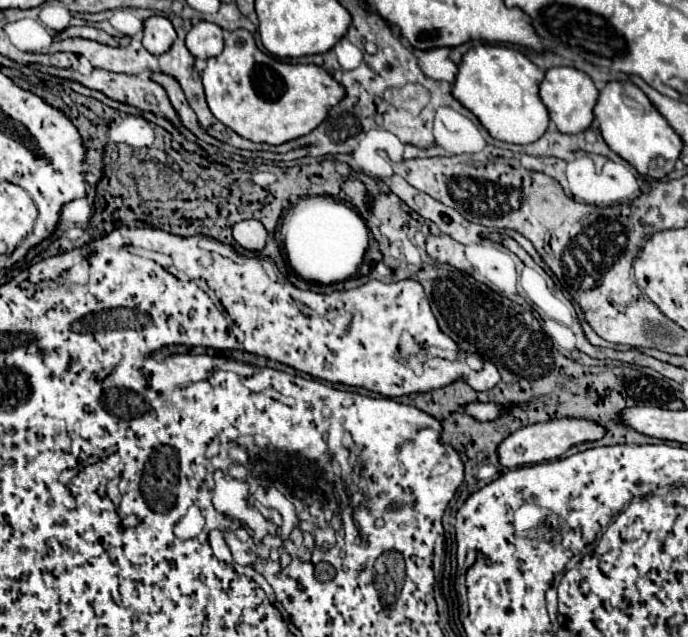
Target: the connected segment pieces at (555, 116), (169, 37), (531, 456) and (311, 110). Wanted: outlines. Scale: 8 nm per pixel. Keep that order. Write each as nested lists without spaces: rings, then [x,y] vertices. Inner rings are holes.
[[[550,68],[540,84],[540,98],[548,108],[548,116],[554,126],[564,134],[578,134],[584,132],[590,122],[594,120],[594,104],[598,98],[598,90],[590,76],[576,68]]]
[[[152,16],[144,22],[142,44],[150,54],[158,56],[158,54],[168,52],[174,40],[176,40],[176,32],[174,32],[172,22],[166,16]]]
[[[558,418],[558,420],[550,420],[550,422],[540,422],[540,424],[532,424],[532,426],[524,426],[516,432],[512,432],[508,438],[504,438],[498,448],[498,462],[504,468],[518,468],[518,466],[526,466],[526,464],[538,464],[544,460],[552,460],[562,456],[570,446],[586,442],[586,440],[598,440],[604,436],[604,428],[598,426],[596,422],[590,420],[580,420],[580,418]]]
[[[242,28],[226,34],[222,54],[216,58],[210,58],[202,72],[202,84],[204,84],[206,100],[212,114],[224,126],[234,130],[242,138],[248,138],[252,142],[266,142],[272,146],[284,144],[288,140],[294,140],[312,132],[328,116],[328,110],[346,96],[346,88],[340,82],[336,82],[334,76],[324,68],[316,64],[280,62],[278,58],[272,58],[270,54],[260,52],[252,34]]]

